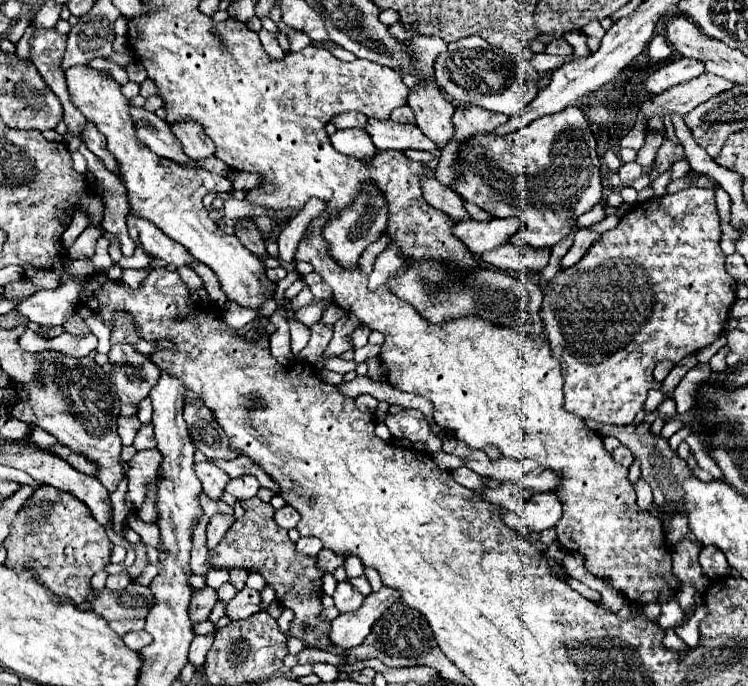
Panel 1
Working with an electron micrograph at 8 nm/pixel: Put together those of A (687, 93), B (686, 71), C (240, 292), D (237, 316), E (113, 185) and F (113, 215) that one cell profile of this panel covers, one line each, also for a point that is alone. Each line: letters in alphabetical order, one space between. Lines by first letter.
A
B
C
D
E F

